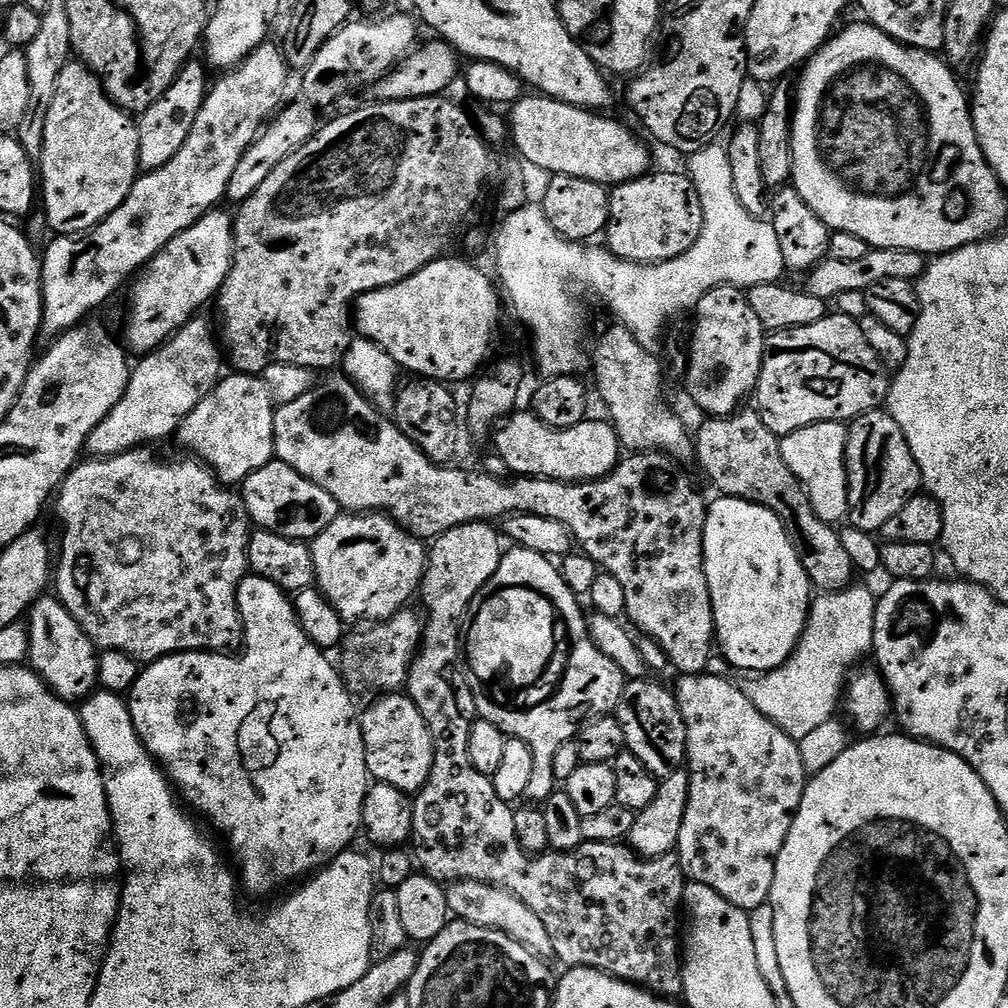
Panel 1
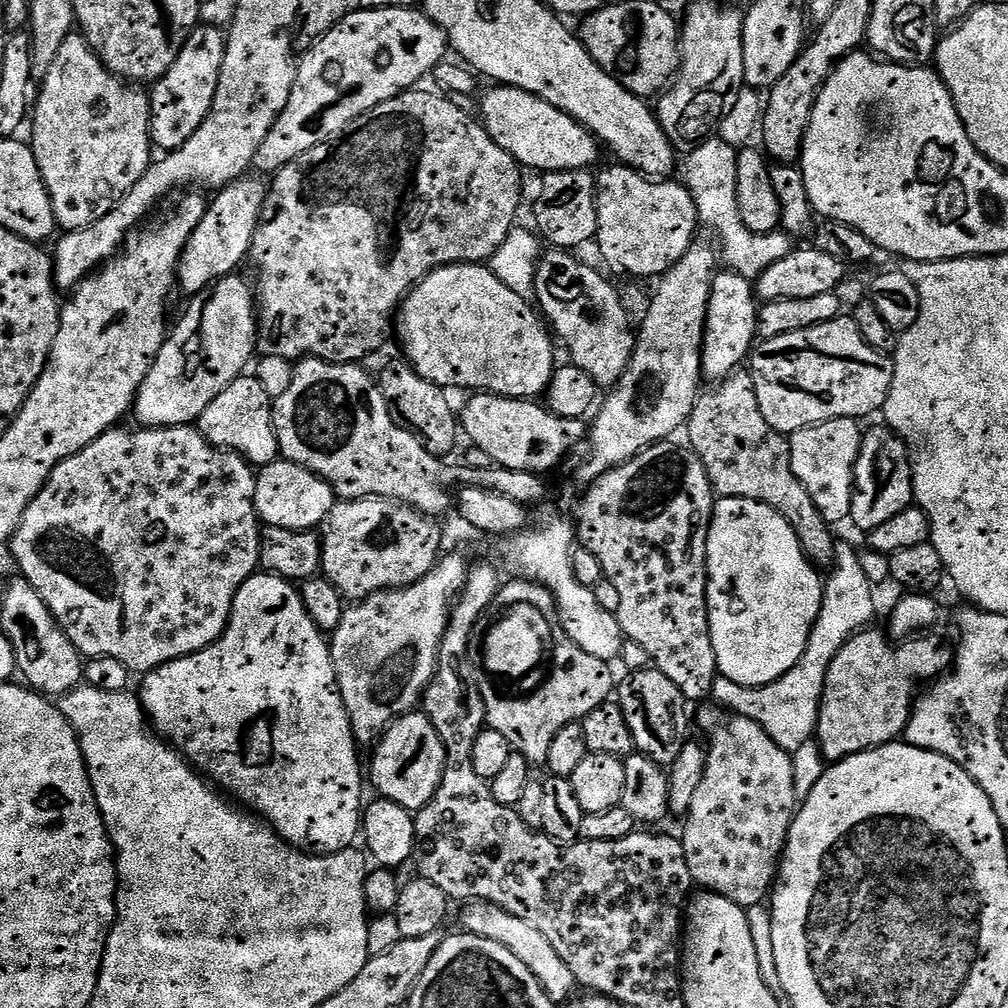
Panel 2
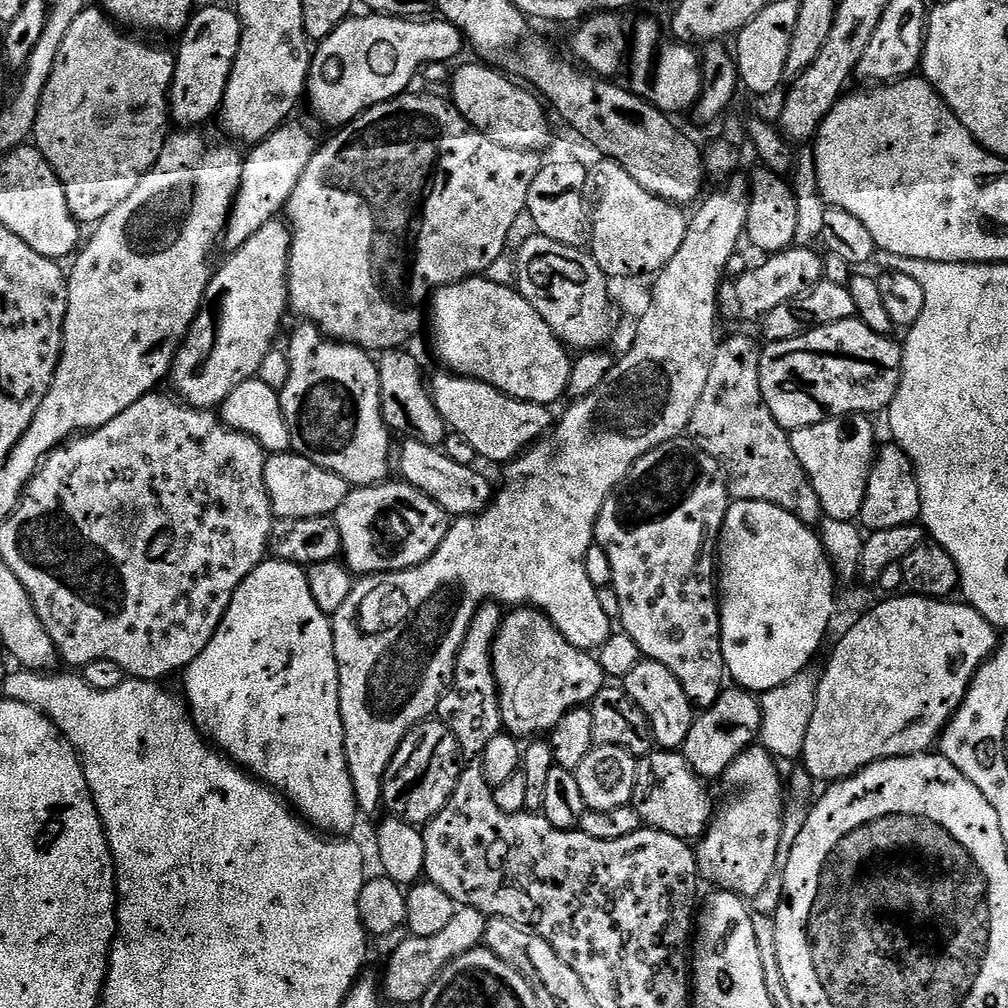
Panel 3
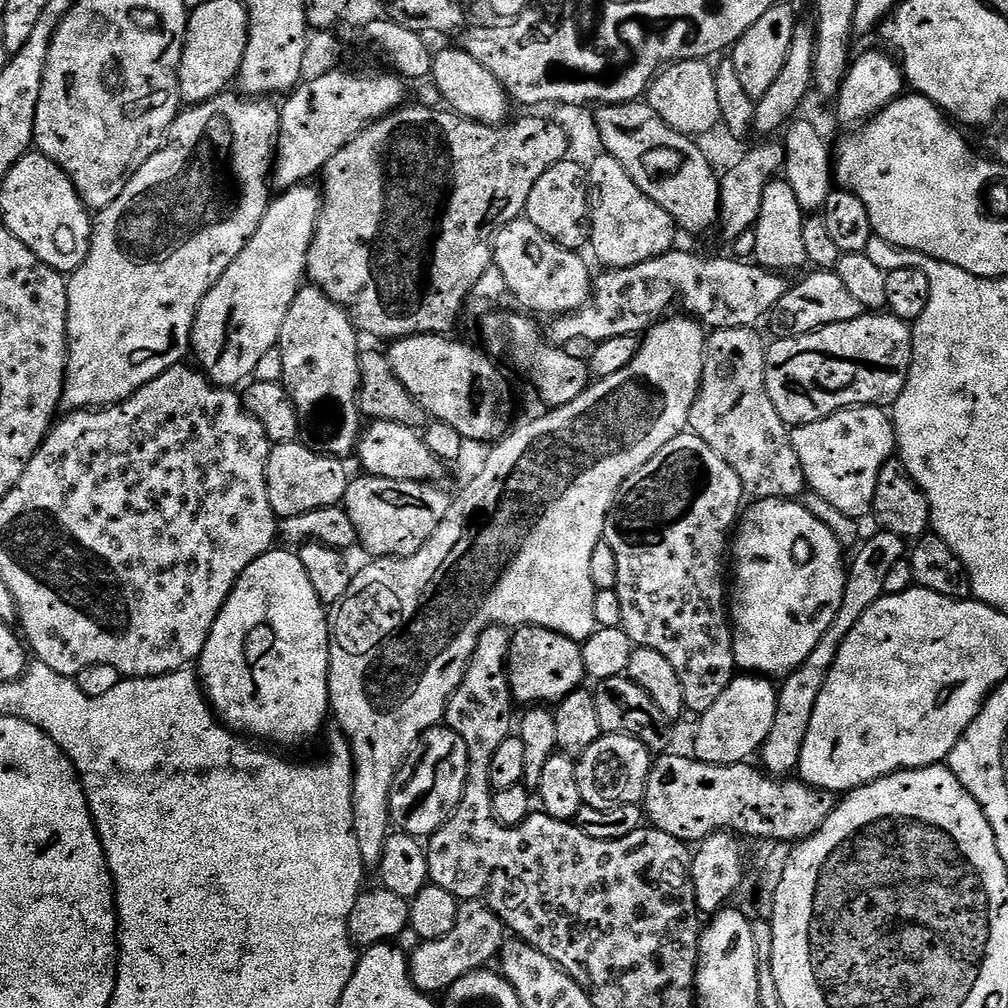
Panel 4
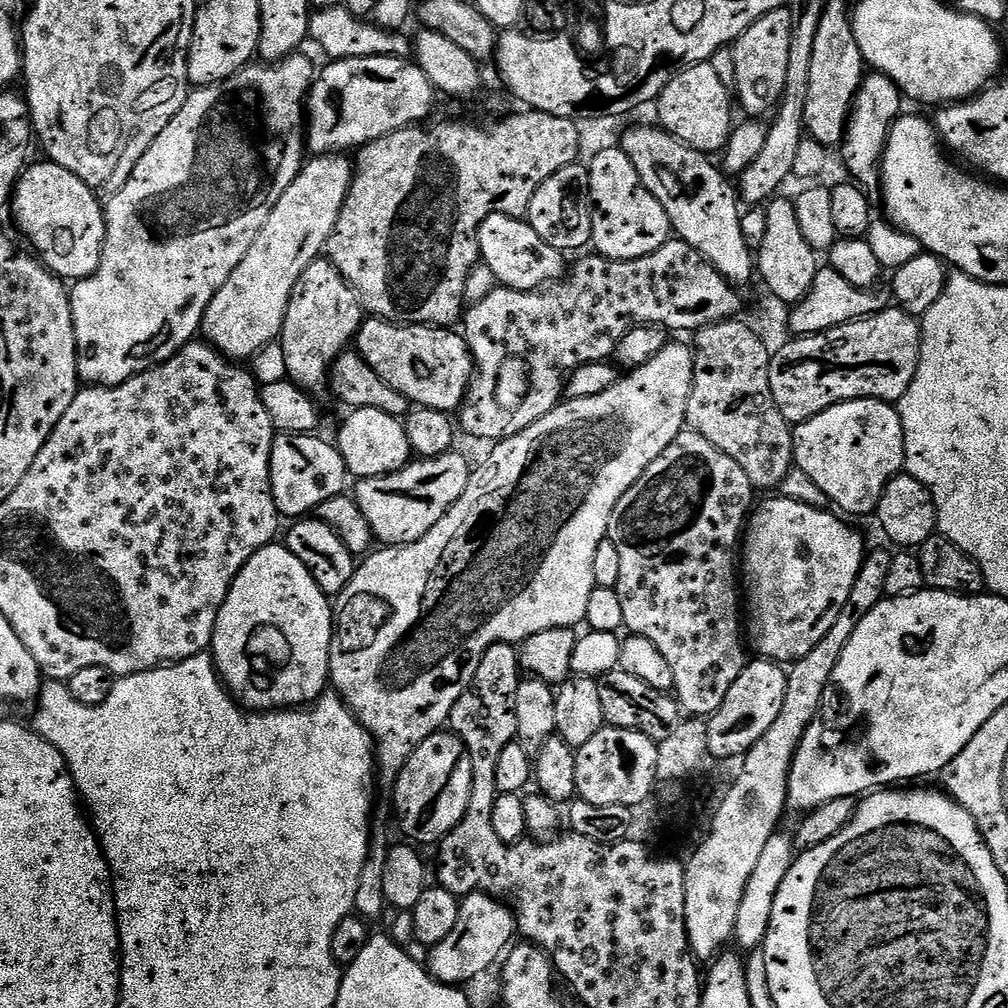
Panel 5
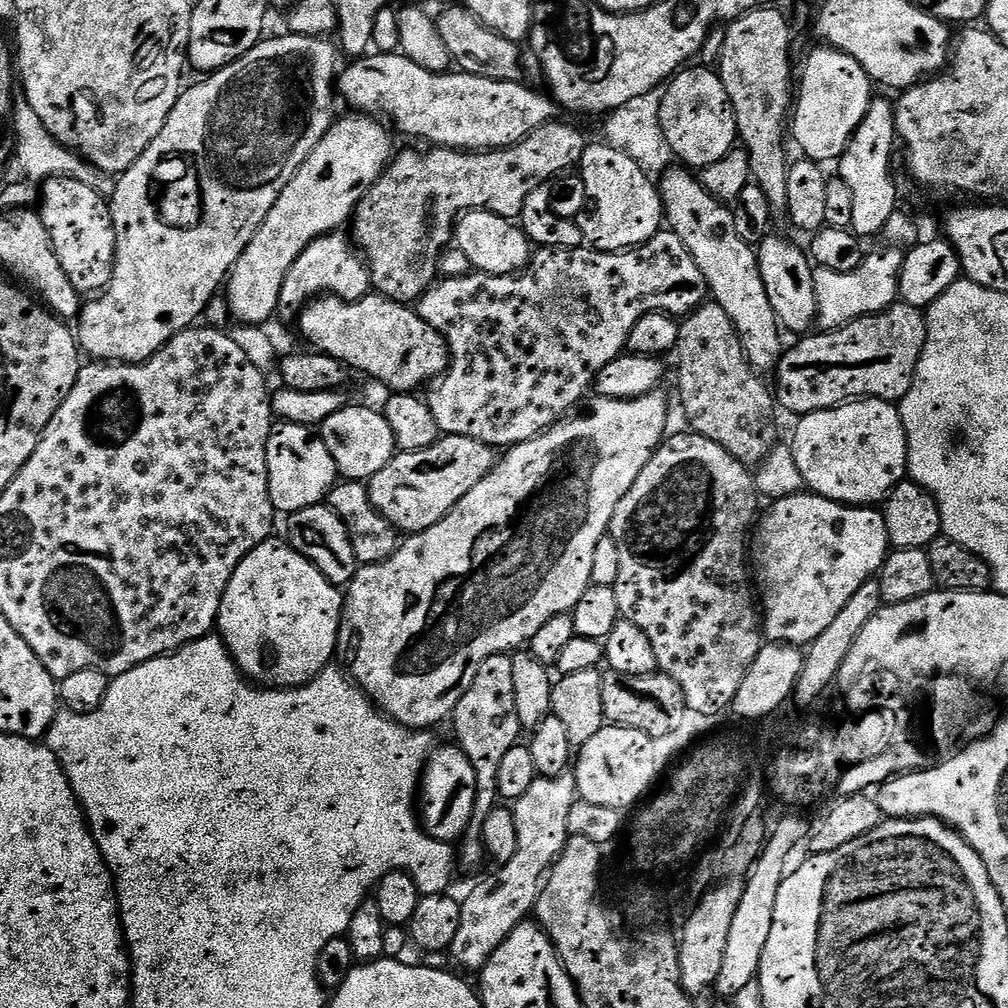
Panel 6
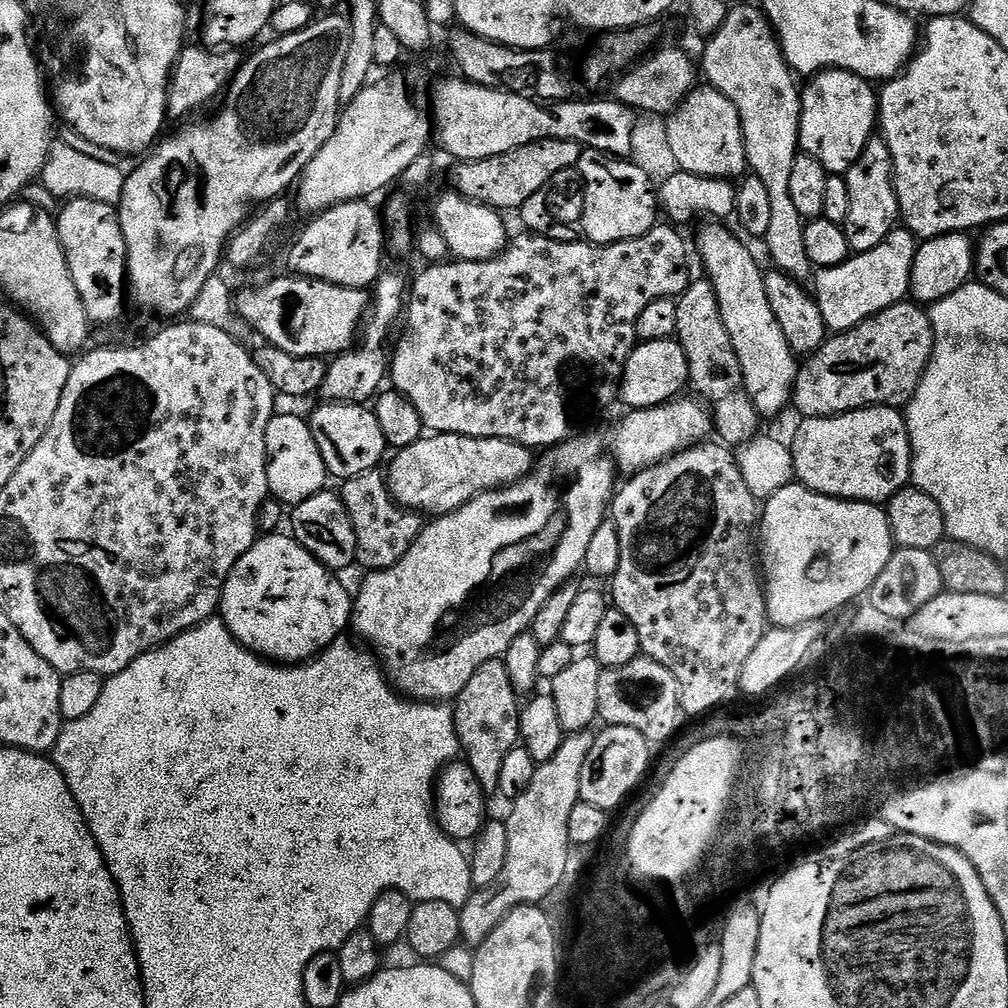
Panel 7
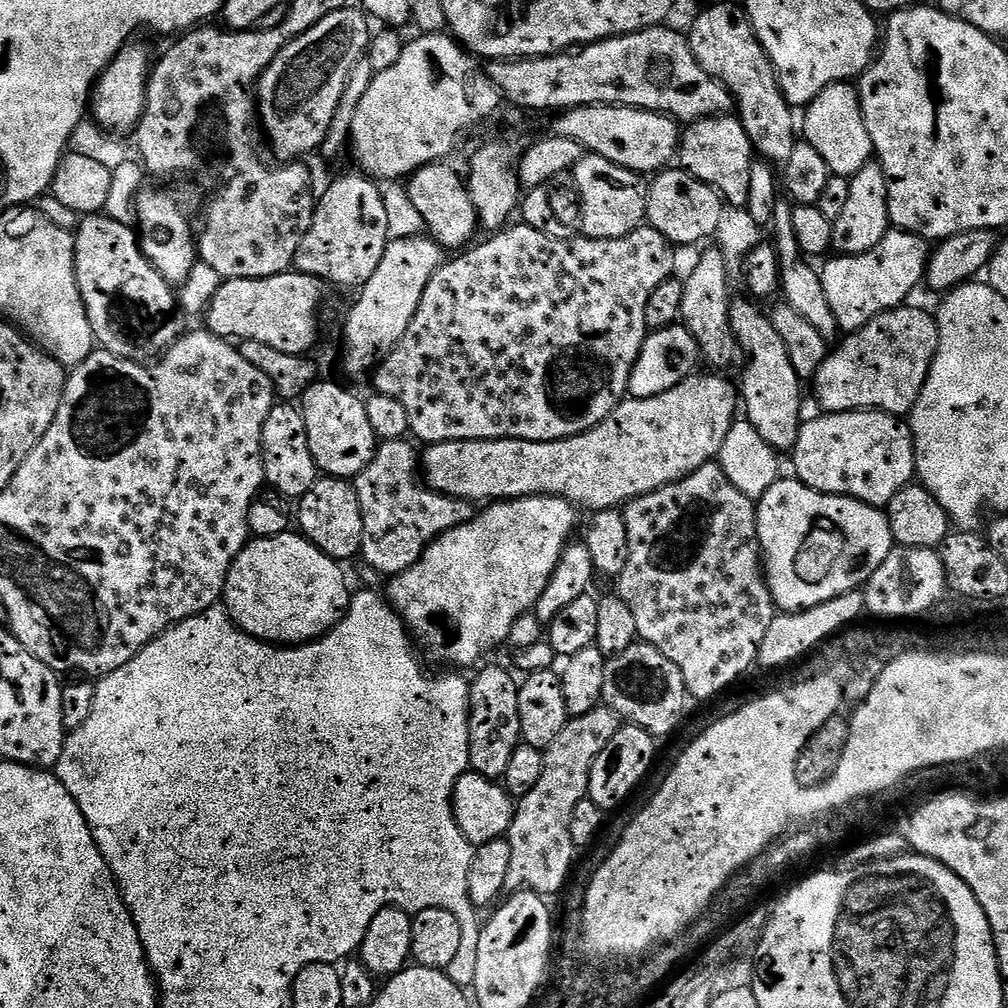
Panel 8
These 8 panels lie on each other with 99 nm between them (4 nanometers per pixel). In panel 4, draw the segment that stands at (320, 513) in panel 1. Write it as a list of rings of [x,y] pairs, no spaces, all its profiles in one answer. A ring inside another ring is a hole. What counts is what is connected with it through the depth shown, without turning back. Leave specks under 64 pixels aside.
[[[303,442],[275,445],[268,459],[268,489],[270,506],[274,506],[277,517],[306,514],[310,510],[340,504],[350,479],[350,473],[344,469],[344,464],[343,459],[323,456]]]

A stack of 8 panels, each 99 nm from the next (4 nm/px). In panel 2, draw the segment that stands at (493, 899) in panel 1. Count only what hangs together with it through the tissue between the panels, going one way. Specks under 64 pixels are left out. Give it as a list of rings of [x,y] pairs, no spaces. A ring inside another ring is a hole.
[[[469,900],[461,908],[464,909],[460,912],[459,927],[463,931],[474,934],[478,938],[490,938],[490,942],[499,942],[502,946],[506,946],[506,950],[510,950],[510,954],[515,954],[522,962],[526,962],[530,974],[534,974],[534,978],[538,978],[538,982],[546,990],[546,994],[551,1000],[568,1002],[573,999],[572,991],[577,991],[578,988],[574,974],[570,974],[570,966],[566,966],[566,962],[562,962],[562,958],[558,958],[558,950],[554,950],[554,946],[550,946],[550,942],[546,942],[542,930],[530,926],[530,922],[526,922],[526,918],[510,914],[506,910],[502,910],[502,906],[494,906],[494,902]]]

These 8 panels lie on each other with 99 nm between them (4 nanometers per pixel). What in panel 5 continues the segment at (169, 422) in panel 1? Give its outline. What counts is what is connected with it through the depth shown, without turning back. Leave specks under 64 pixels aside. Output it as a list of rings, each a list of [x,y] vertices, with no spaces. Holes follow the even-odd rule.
[[[344,154],[316,156],[301,167],[294,182],[282,194],[282,198],[278,198],[274,210],[270,210],[270,218],[266,218],[250,250],[246,250],[246,258],[238,262],[234,274],[226,278],[226,282],[218,290],[218,294],[214,294],[206,310],[202,336],[216,351],[233,362],[248,362],[257,352],[261,352],[267,344],[273,343],[279,337],[294,286],[302,270],[306,270],[306,266],[310,266],[312,260],[321,259],[322,253],[327,249],[328,239],[346,202],[346,194],[348,187],[352,185],[353,175],[353,161]]]

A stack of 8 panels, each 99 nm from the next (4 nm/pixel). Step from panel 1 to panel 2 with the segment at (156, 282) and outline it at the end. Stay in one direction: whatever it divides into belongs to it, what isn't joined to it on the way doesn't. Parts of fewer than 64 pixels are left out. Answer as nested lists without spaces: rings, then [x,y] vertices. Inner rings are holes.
[[[241,178],[233,180],[231,184],[219,189],[216,197],[211,197],[208,210],[198,230],[184,247],[184,254],[180,259],[178,269],[179,291],[195,294],[209,288],[223,276],[233,275],[243,260],[249,259],[252,251],[252,239],[256,227],[260,224],[260,215],[264,209],[264,200],[268,196],[269,185],[260,180]]]

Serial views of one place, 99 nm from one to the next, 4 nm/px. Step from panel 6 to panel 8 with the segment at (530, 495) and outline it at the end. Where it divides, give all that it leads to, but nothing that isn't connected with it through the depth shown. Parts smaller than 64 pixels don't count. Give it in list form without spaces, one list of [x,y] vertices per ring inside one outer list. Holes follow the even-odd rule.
[[[527,496],[521,500],[492,502],[481,508],[484,509],[481,512],[479,509],[471,520],[466,521],[465,524],[454,526],[454,530],[439,536],[422,554],[422,558],[418,558],[418,562],[414,562],[414,566],[410,566],[410,570],[393,576],[387,581],[387,603],[400,615],[400,619],[403,620],[413,641],[417,645],[421,644],[422,647],[428,648],[429,654],[438,663],[444,664],[440,666],[455,666],[460,669],[468,668],[471,664],[477,663],[476,665],[479,665],[481,663],[479,660],[487,652],[494,651],[500,643],[503,645],[507,641],[510,626],[514,626],[514,622],[518,622],[520,616],[531,613],[535,609],[538,598],[542,598],[542,590],[546,590],[546,582],[550,582],[550,578],[554,574],[554,566],[558,566],[558,558],[562,558],[564,547],[573,539],[572,531],[576,528],[576,515],[578,515],[574,505],[569,500],[563,500],[560,496]]]

